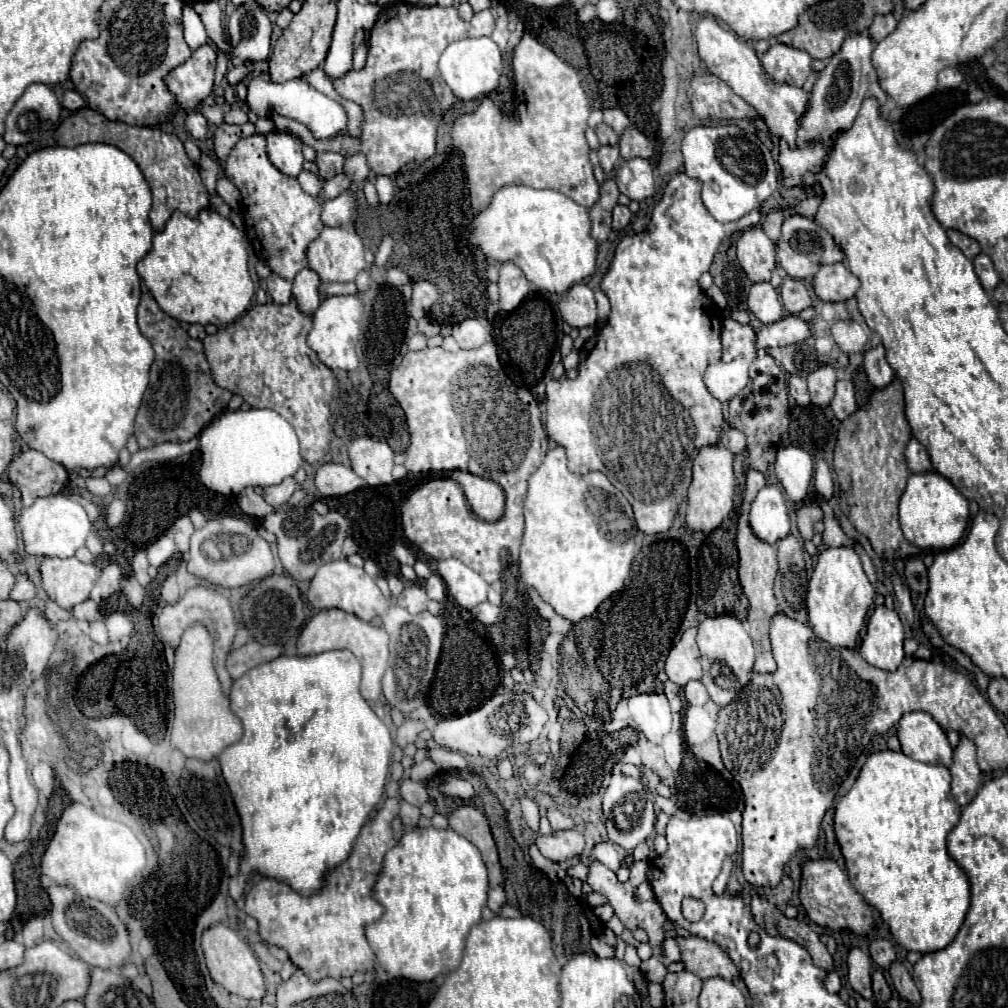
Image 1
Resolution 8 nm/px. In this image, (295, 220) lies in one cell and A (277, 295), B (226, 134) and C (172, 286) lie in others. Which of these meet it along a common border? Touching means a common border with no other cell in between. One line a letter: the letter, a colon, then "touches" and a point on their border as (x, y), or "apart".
A: touches (281, 276)
B: touches (236, 143)
C: touches (248, 237)

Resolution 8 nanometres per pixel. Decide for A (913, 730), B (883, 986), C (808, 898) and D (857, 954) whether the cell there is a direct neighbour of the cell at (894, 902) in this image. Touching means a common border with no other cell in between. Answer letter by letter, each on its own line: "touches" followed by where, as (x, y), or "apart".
A: touches (923, 761)
B: apart
C: touches (858, 892)
D: apart

